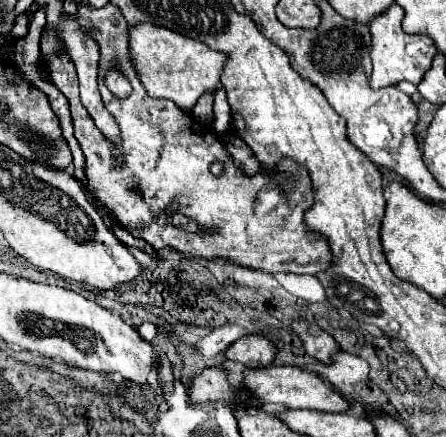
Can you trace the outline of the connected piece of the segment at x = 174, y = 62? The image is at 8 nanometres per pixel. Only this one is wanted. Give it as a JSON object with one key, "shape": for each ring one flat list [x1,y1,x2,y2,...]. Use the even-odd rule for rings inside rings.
{"shape":[[153,23,129,25,129,51,133,67,149,97,169,99,179,109,193,109,205,91,217,89,227,59,227,55,209,49,205,43]]}

